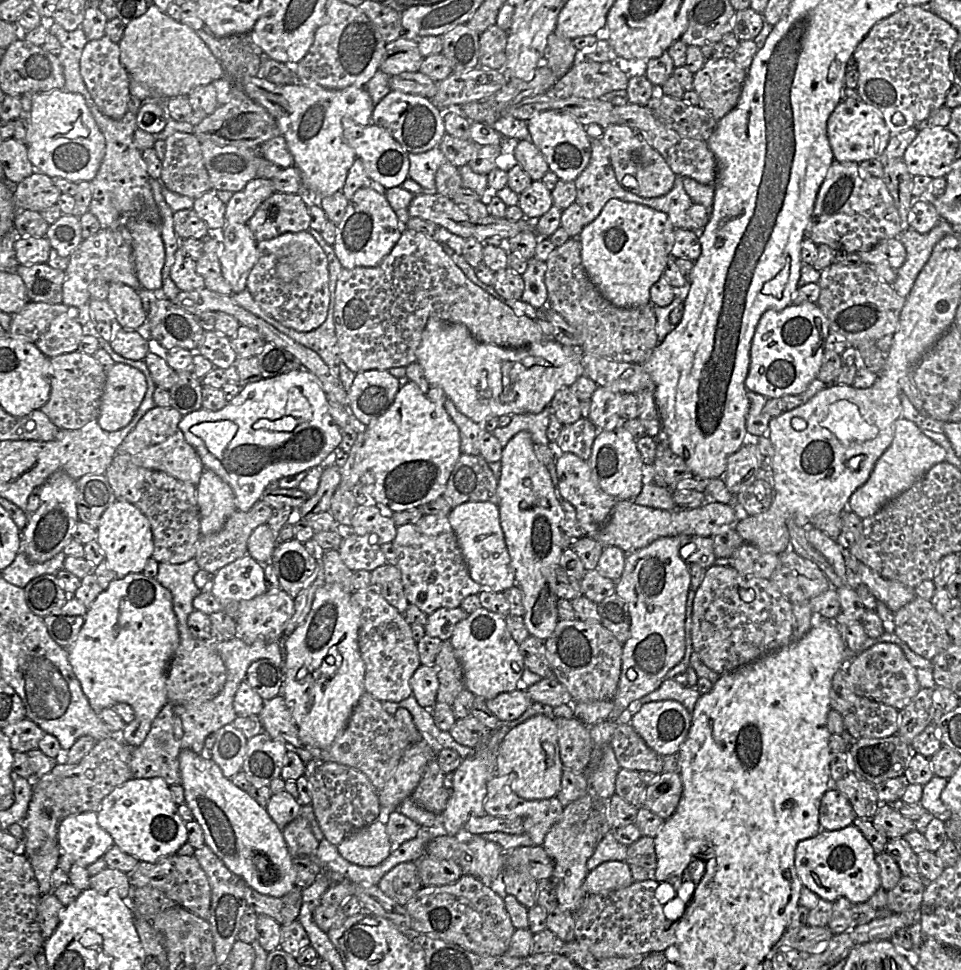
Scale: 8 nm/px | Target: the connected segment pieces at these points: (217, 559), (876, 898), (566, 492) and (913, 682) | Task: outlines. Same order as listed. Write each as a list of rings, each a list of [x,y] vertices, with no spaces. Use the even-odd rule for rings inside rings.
[[[259,499],[248,511],[236,511],[217,532],[201,535],[197,541],[195,560],[200,569],[215,574],[219,569],[231,562],[248,555],[248,539],[255,528],[266,524],[272,514],[273,508]]]
[[[881,887],[863,903],[852,903],[846,898],[839,898],[832,903],[832,915],[827,927],[833,935],[893,913],[887,907],[887,891]]]
[[[557,452],[556,472],[560,494],[563,499],[575,507],[577,520],[584,530],[585,536],[596,538],[619,500],[601,489],[589,463],[573,453]]]
[[[879,642],[868,647],[848,660],[845,668],[858,697],[869,698],[899,711],[909,704],[921,688],[914,667],[895,643]]]

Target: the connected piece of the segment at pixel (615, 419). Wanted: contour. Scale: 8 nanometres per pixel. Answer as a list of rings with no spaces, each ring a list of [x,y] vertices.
[[[598,386],[591,397],[591,407],[588,419],[599,431],[613,431],[623,426],[620,416],[623,399],[622,393],[615,393],[605,387]]]

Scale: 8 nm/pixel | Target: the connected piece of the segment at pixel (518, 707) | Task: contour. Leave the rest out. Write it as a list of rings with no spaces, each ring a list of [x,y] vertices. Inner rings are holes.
[[[523,689],[500,693],[495,698],[486,700],[487,707],[502,722],[519,718],[532,703],[532,699]]]

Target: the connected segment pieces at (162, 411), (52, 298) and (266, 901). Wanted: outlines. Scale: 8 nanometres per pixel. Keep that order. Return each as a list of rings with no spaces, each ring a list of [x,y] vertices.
[[[154,407],[147,411],[134,429],[125,437],[117,453],[129,454],[137,465],[163,471],[179,480],[198,485],[204,470],[195,449],[189,445],[179,429],[182,415],[172,407]]]
[[[39,263],[19,265],[16,272],[26,286],[30,302],[63,303],[65,271]]]
[[[295,886],[282,897],[263,895],[251,887],[246,888],[245,898],[249,908],[258,915],[267,915],[280,925],[289,925],[298,920],[302,906],[303,889]]]

